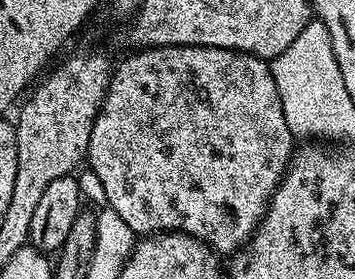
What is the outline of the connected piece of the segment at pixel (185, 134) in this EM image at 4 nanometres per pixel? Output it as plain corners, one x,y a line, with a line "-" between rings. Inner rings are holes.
148,47
134,53
136,55
129,56
120,67
118,64
114,68
111,84
93,121
93,133
89,133
86,166
97,173
98,180
102,182
106,206
115,211
117,217
121,217
121,221
135,231
136,236
182,231
184,235
192,235
209,244
220,256
230,256
251,240
251,234
271,204
273,193
278,189
293,154
293,136
281,109
281,97
277,93
270,66
252,55
216,47

